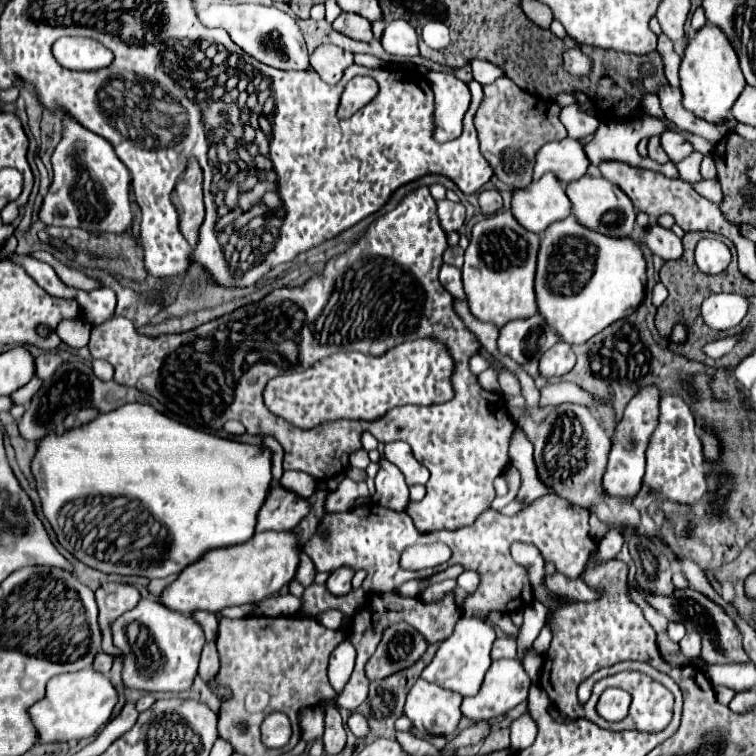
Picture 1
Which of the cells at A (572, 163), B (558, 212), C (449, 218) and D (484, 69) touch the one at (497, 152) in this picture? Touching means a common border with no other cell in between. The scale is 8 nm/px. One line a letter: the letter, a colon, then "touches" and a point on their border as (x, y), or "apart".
A: touches (539, 149)
B: touches (522, 187)
C: apart
D: touches (494, 81)

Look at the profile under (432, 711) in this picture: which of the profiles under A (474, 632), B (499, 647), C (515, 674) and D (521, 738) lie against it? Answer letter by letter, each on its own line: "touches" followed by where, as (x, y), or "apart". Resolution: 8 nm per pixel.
A: touches (440, 686)
B: apart
C: touches (460, 706)
D: apart

